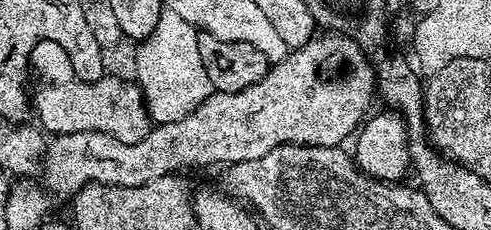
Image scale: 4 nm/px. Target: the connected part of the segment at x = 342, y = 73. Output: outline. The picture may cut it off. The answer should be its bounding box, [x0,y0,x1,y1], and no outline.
[41,35,377,198]

